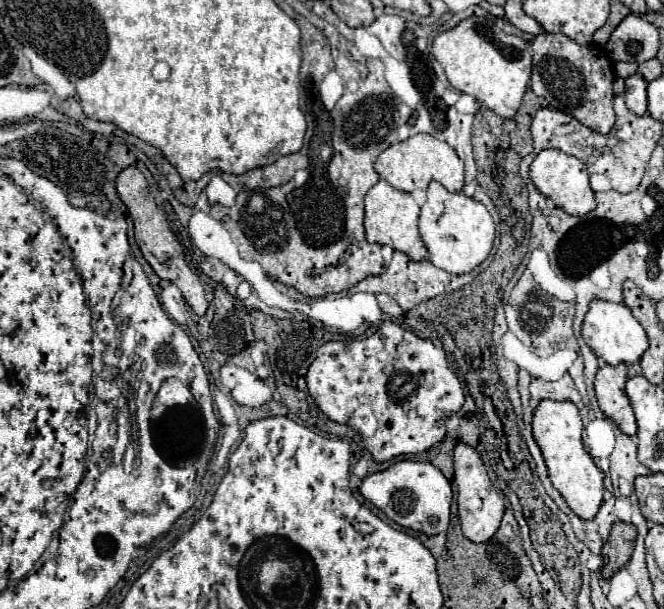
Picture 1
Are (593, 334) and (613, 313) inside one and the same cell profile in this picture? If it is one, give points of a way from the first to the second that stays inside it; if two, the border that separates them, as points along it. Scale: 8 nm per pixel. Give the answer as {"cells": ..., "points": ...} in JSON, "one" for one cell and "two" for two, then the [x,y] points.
{"cells":"one","points":[[604,328]]}

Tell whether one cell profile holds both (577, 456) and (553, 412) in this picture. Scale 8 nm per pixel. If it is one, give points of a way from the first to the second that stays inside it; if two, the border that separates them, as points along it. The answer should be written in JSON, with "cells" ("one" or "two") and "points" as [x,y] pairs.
{"cells":"one","points":[[571,448]]}

